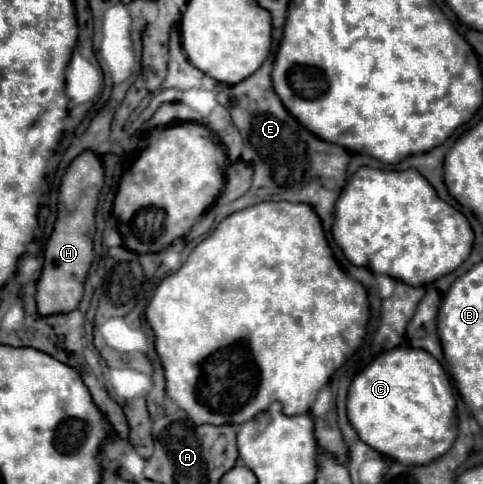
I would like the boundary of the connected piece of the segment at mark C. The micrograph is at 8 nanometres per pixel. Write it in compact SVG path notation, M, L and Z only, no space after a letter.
M398 346L378 354L354 376L348 392L348 418L368 446L402 464L428 464L440 458L450 450L458 432L456 400L448 374L434 356L412 346Z

